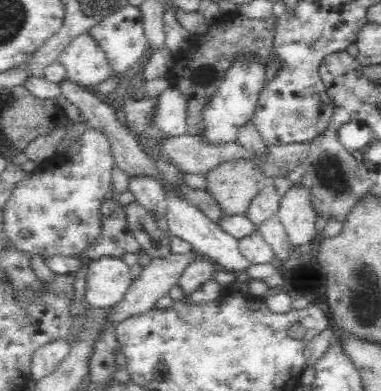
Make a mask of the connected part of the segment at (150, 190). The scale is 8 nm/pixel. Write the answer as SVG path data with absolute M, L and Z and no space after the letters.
M129 176L129 191L135 196L136 203L160 221L165 220L166 199L162 184L154 176Z

